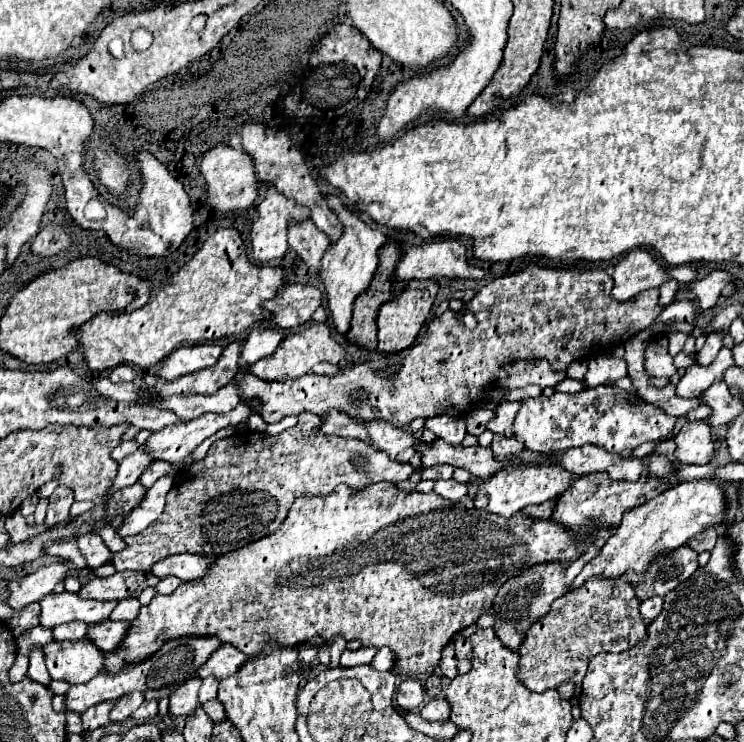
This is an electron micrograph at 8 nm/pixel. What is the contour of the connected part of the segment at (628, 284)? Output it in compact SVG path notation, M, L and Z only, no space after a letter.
M636 248L622 256L620 262L614 266L612 280L612 298L624 302L648 288L662 286L664 282L672 280L672 276L664 270L664 266L658 260L652 258L648 250Z

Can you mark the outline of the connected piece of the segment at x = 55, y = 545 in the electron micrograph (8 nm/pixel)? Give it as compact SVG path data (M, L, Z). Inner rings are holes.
M72 538L61 542L52 542L52 546L48 546L48 554L50 556L60 556L60 558L76 564L78 568L86 568L86 562L84 562L84 556L80 554L77 541L77 538Z

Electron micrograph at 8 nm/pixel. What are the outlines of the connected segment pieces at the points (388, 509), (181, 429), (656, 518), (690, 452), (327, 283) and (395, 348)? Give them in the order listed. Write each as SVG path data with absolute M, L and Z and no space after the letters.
M378 482L374 486L368 486L366 490L360 490L360 492L348 490L348 486L340 484L328 496L298 498L292 504L286 520L282 522L282 526L276 532L260 538L258 542L252 542L252 546L242 546L236 552L228 552L228 554L218 556L218 560L212 564L212 568L208 570L208 574L204 578L198 578L198 580L192 580L192 582L182 582L172 594L168 594L168 596L156 594L150 604L140 606L138 616L130 622L130 630L128 630L128 634L124 638L124 644L120 644L114 652L108 654L108 660L104 662L104 672L116 674L118 670L122 670L122 668L126 668L130 664L148 660L156 652L156 648L160 648L164 642L168 642L168 638L216 636L224 644L230 644L230 646L242 650L242 654L254 656L254 654L260 652L260 646L264 642L284 642L288 646L312 644L312 646L320 648L320 646L328 644L332 638L342 636L344 640L358 640L358 642L362 642L362 646L376 646L376 648L388 646L388 648L392 648L394 654L396 654L396 660L398 660L394 672L404 674L404 676L418 676L418 674L424 674L424 672L434 670L438 666L442 648L460 630L472 626L480 618L480 614L486 612L492 606L500 586L510 576L516 576L516 574L520 574L520 570L528 570L528 566L542 564L542 562L556 562L556 564L562 564L562 566L570 566L570 562L580 558L580 554L584 554L584 548L588 548L588 544L592 544L596 540L598 530L600 530L600 526L594 526L592 532L588 532L584 536L574 536L568 528L564 528L560 522L554 522L554 520L532 518L532 516L528 516L524 512L514 514L512 518L502 518L502 516L490 514L486 510L476 510L474 498L470 498L470 496L464 496L462 500L452 502L452 500L440 498L436 492L428 492L428 494L422 494L422 492L416 492L416 490L414 492L404 492L404 490L396 488L392 482Z
M238 404L234 410L230 410L228 414L202 414L190 422L178 422L176 426L166 426L164 430L152 432L152 436L142 444L146 448L146 452L150 454L152 460L164 460L170 464L180 464L180 466L188 466L192 464L190 454L192 450L202 444L208 436L212 436L216 430L230 426L230 424L238 424L242 418L248 418L248 404Z
M710 480L680 482L662 492L660 496L656 496L654 500L646 502L644 506L628 510L616 534L606 542L600 554L582 568L582 572L572 582L571 588L580 588L592 576L620 578L628 570L644 572L656 558L656 554L676 550L678 546L686 544L690 538L694 538L708 526L720 526L724 512L726 512L724 490L718 484Z
M706 422L684 424L674 442L676 460L682 464L708 464L714 458L714 442Z
M326 196L330 208L338 214L342 226L344 226L344 234L340 236L340 240L330 246L320 262L320 270L318 270L318 278L324 284L326 290L326 302L328 302L328 310L334 322L334 330L338 334L346 334L348 326L350 326L350 318L352 318L352 304L356 300L358 294L362 294L372 276L374 270L378 266L378 252L380 248L386 244L386 236L380 230L370 228L368 224L364 224L360 218L356 218L348 208L342 206L340 198L336 196Z
M412 280L408 282L402 294L382 304L378 312L378 352L396 354L410 348L432 310L436 294L438 294L436 280Z

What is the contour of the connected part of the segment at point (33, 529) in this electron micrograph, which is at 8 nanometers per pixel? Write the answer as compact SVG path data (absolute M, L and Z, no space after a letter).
M16 512L16 514L10 514L10 516L6 518L6 534L8 534L8 540L10 540L12 544L18 544L18 542L30 540L30 538L34 538L34 536L38 536L38 534L50 530L50 528L64 528L64 526L68 526L68 524L72 524L72 516L66 518L66 520L62 520L62 522L58 522L58 524L54 524L54 526L48 526L48 524L28 526L26 520L20 516L20 512Z

